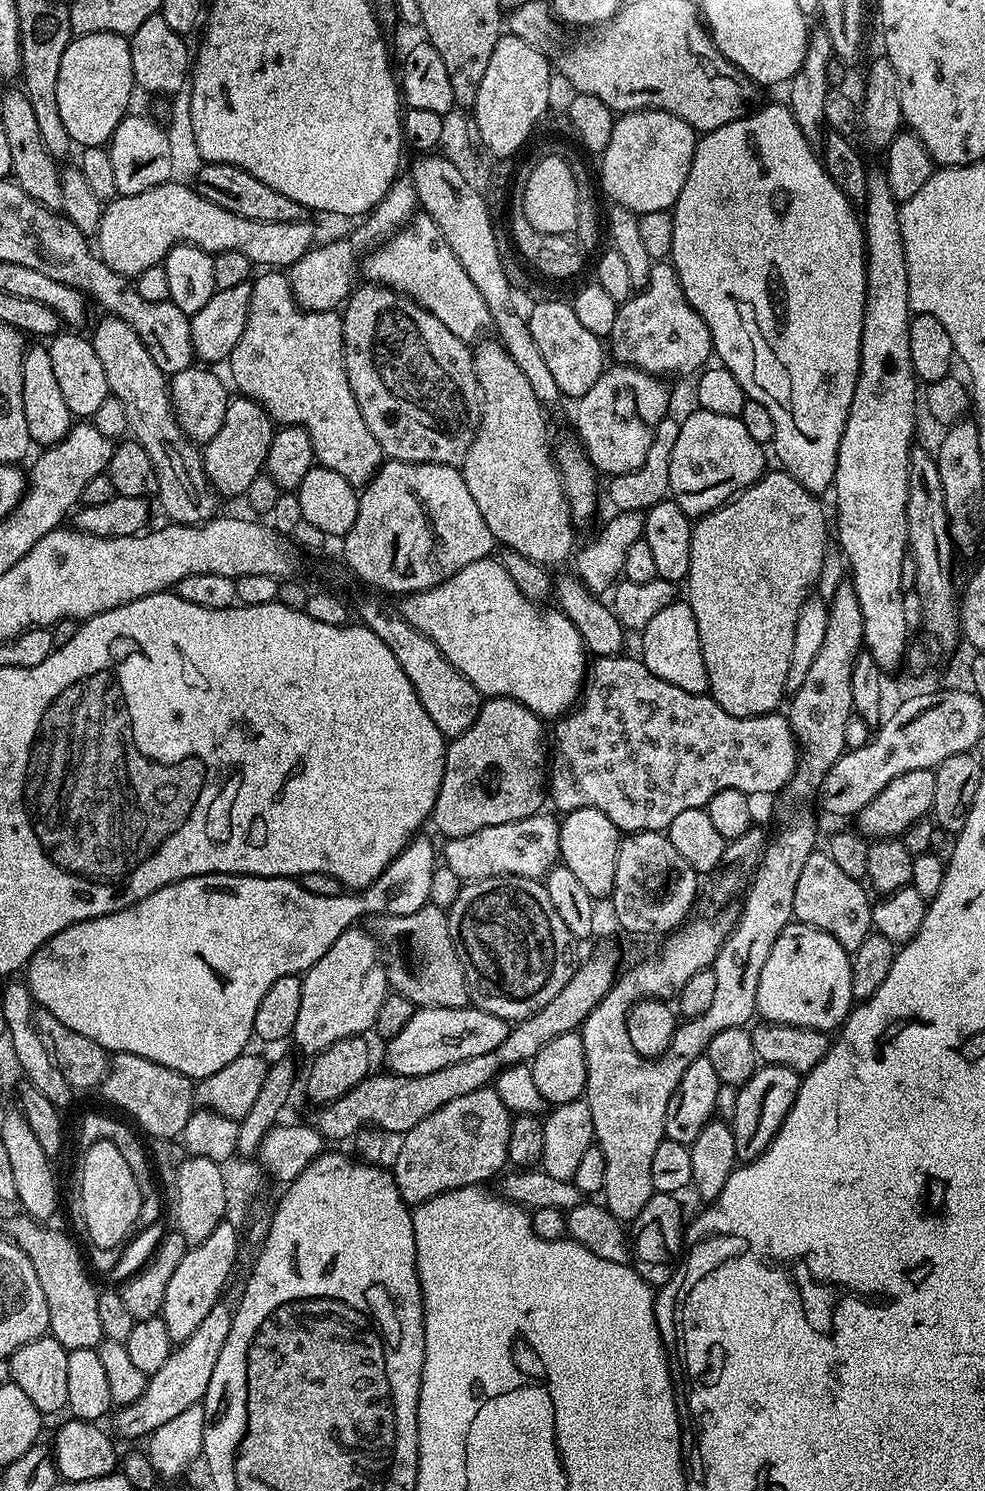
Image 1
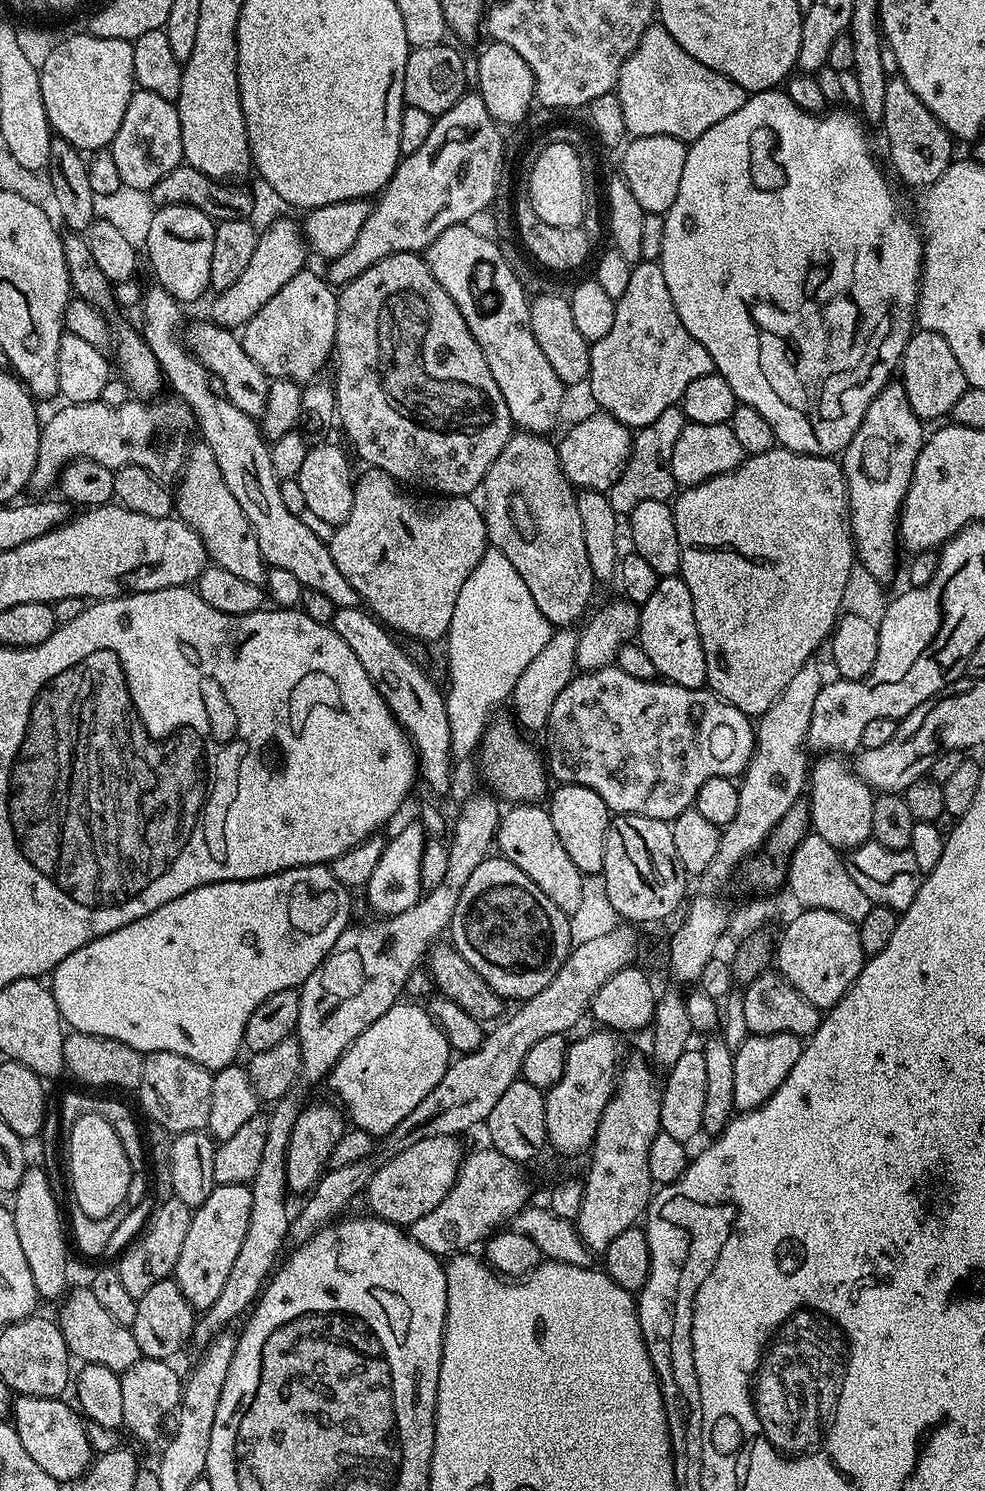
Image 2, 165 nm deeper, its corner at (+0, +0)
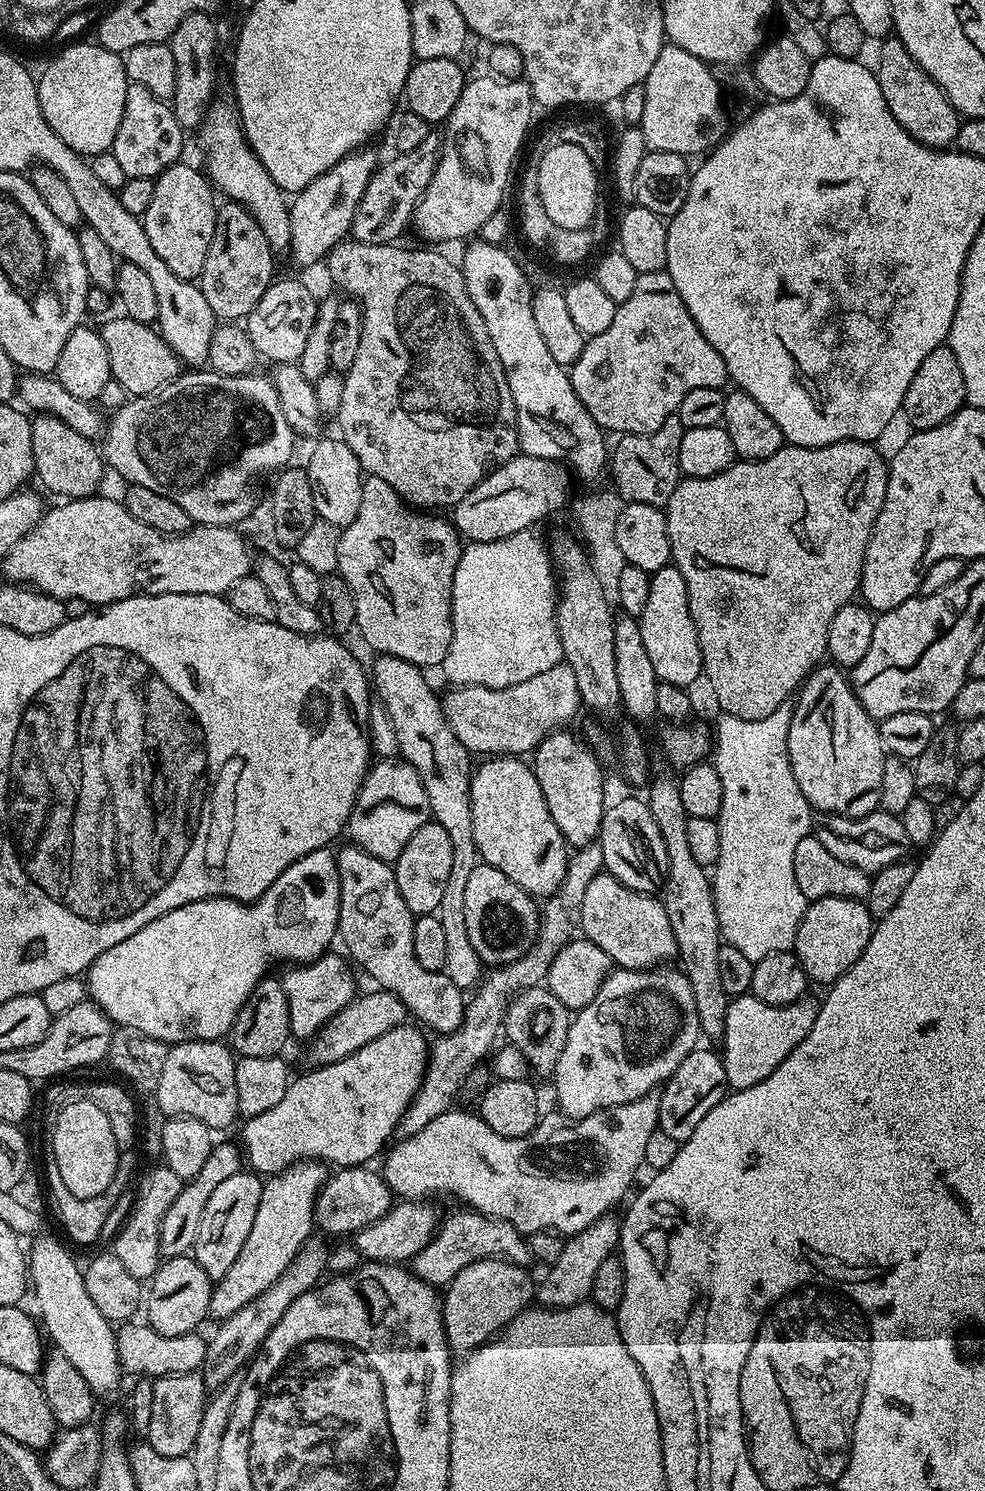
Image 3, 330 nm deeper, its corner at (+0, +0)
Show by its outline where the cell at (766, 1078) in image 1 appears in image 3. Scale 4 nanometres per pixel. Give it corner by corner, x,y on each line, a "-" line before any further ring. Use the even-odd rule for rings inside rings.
745,994
735,997
726,1010
726,1026
722,1037
722,1059
729,1089
758,1086
810,1034
810,1026
814,1026
814,1018
818,1018
819,1003
814,999
801,998
786,1006
770,1006
754,995

